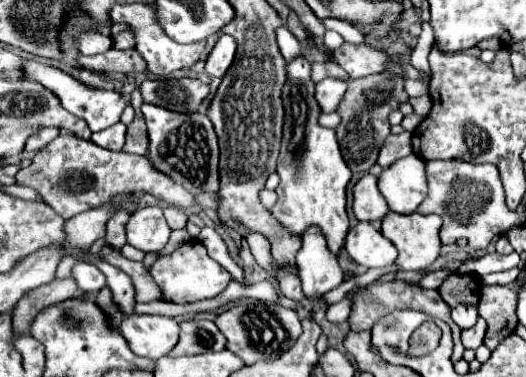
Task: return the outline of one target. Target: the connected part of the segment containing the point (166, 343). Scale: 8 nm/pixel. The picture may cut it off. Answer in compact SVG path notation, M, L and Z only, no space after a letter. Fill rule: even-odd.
M126 315L120 333L136 355L156 361L178 341L178 323L162 315Z

